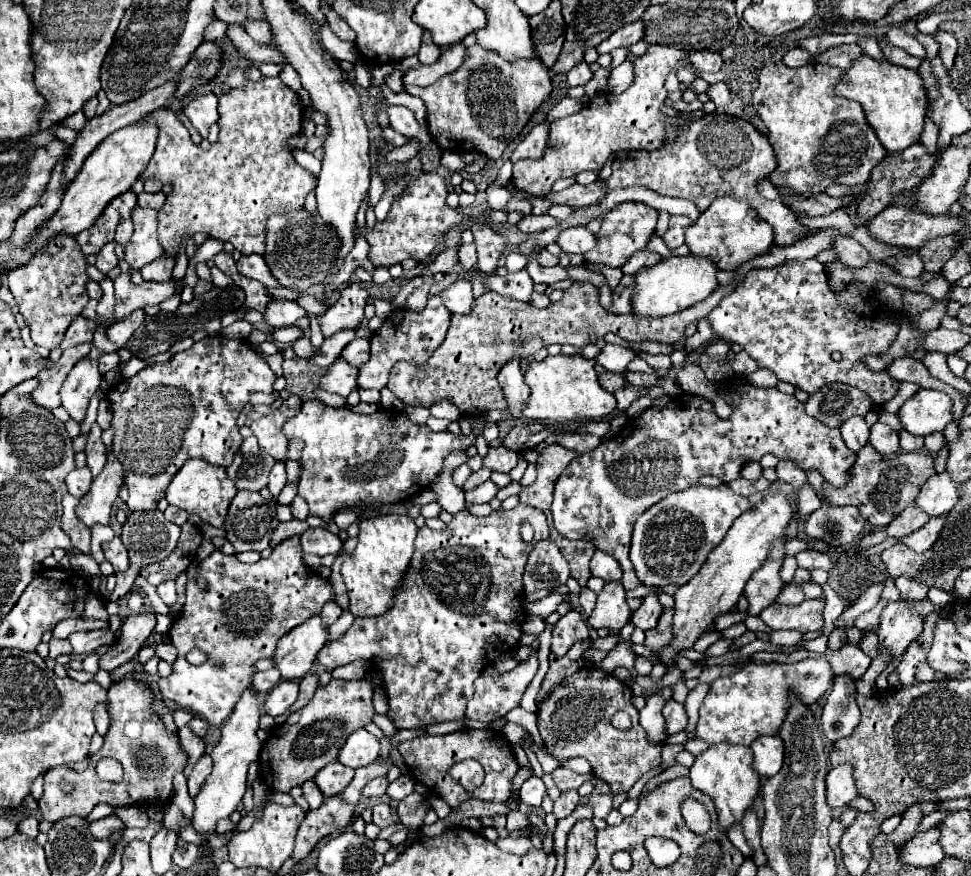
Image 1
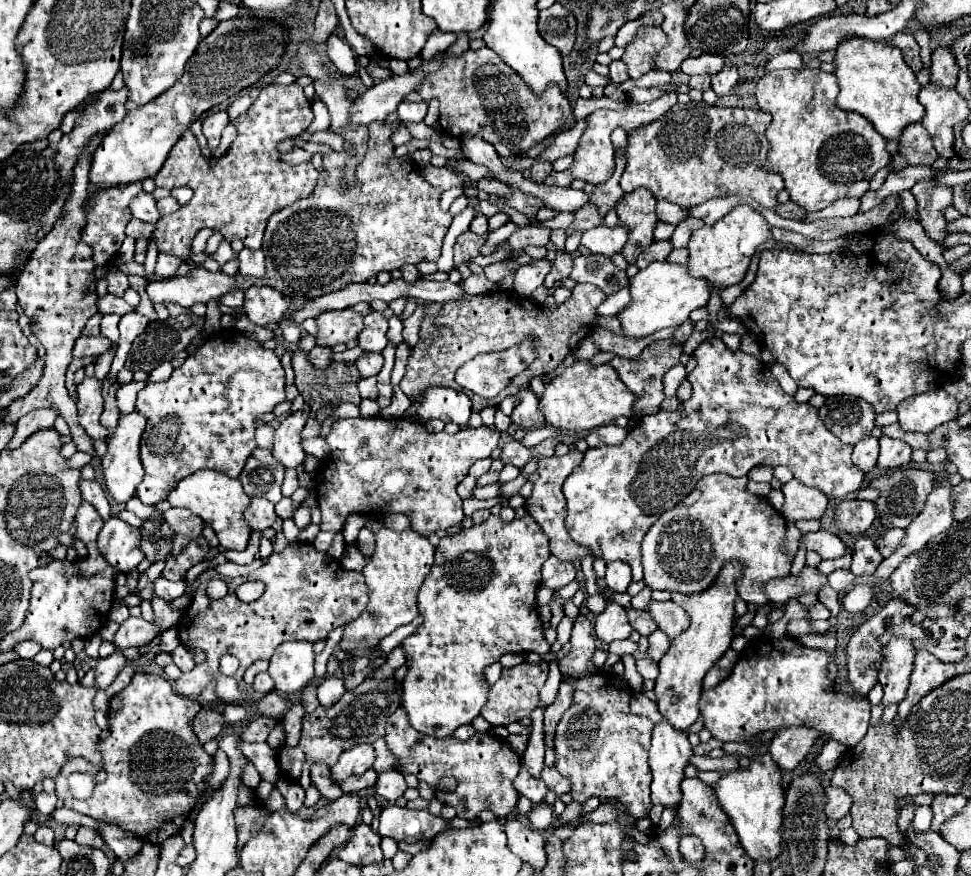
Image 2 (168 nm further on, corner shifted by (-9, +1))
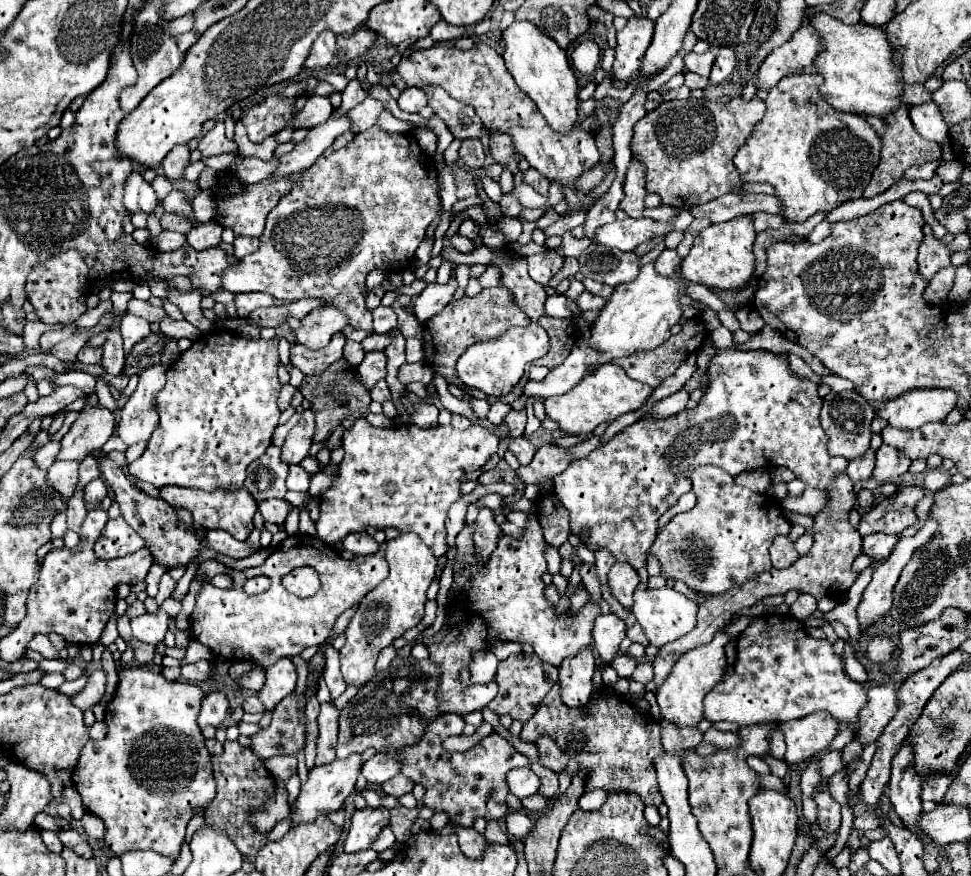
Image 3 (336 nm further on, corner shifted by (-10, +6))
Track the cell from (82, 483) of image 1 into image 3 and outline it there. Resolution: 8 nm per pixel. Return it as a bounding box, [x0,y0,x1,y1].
[84,479,108,503]

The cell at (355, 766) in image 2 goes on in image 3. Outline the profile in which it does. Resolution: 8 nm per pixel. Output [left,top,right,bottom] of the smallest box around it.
[292,753,362,823]

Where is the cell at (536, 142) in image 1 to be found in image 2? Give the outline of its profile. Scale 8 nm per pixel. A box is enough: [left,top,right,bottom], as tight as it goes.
[531,162,551,184]

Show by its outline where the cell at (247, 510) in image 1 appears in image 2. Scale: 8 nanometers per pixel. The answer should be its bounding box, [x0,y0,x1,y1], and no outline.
[245,498,277,532]

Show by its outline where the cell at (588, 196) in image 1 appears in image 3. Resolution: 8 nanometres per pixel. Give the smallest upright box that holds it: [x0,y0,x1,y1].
[428,87,482,139]

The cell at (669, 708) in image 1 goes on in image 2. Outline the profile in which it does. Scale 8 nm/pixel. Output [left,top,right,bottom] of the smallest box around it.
[653,562,741,730]

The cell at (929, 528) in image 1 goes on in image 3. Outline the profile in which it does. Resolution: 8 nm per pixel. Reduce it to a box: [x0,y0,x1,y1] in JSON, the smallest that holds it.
[862,533,898,559]

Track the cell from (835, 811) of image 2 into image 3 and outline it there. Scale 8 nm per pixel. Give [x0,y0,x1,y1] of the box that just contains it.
[814,791,840,833]

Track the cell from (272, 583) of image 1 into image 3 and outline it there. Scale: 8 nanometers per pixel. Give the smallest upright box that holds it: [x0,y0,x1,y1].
[190,533,388,667]

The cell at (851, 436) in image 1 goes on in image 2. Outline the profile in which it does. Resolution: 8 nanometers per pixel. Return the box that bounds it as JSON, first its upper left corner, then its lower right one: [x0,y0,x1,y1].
[853,436,879,472]

